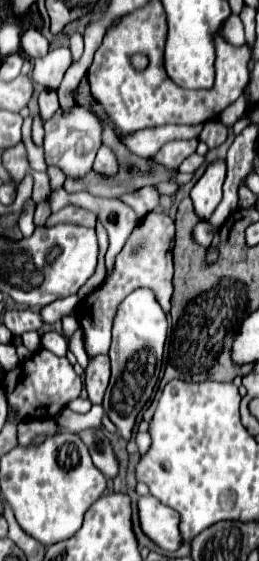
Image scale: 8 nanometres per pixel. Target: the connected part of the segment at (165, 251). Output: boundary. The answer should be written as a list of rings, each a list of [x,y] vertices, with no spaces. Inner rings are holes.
[[[157,210],[149,212],[135,226],[131,236],[127,238],[127,242],[125,242],[123,250],[117,254],[113,270],[109,272],[105,282],[101,286],[97,286],[89,296],[85,296],[77,304],[75,316],[77,316],[79,326],[83,330],[85,352],[89,354],[89,358],[95,358],[95,354],[107,354],[109,352],[115,312],[117,312],[119,304],[125,300],[125,296],[131,294],[135,288],[151,288],[155,292],[155,298],[157,298],[159,306],[163,308],[163,312],[169,314],[169,300],[171,300],[171,292],[173,292],[173,284],[171,284],[171,278],[173,278],[173,258],[171,258],[173,238],[175,238],[173,220],[163,212],[157,212]],[[141,242],[143,242],[143,250],[139,254],[133,254],[135,246]]]

